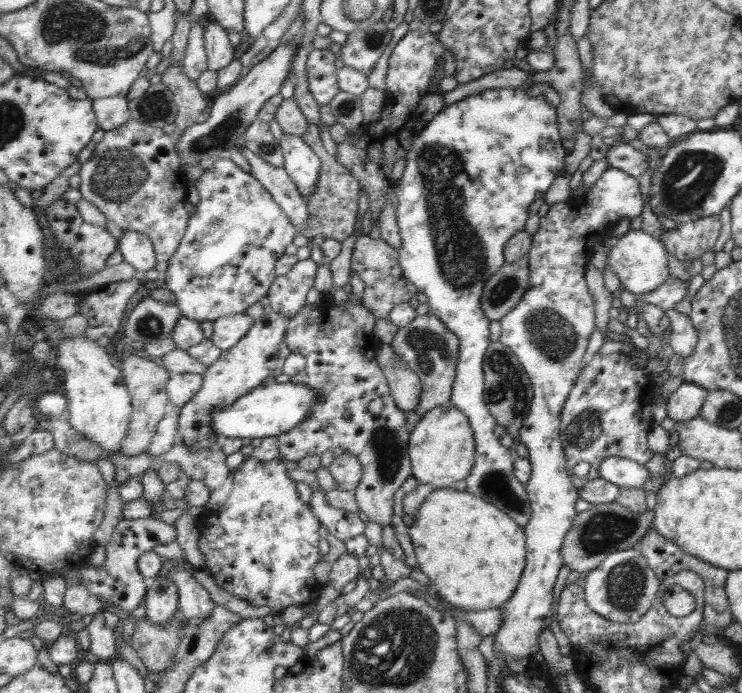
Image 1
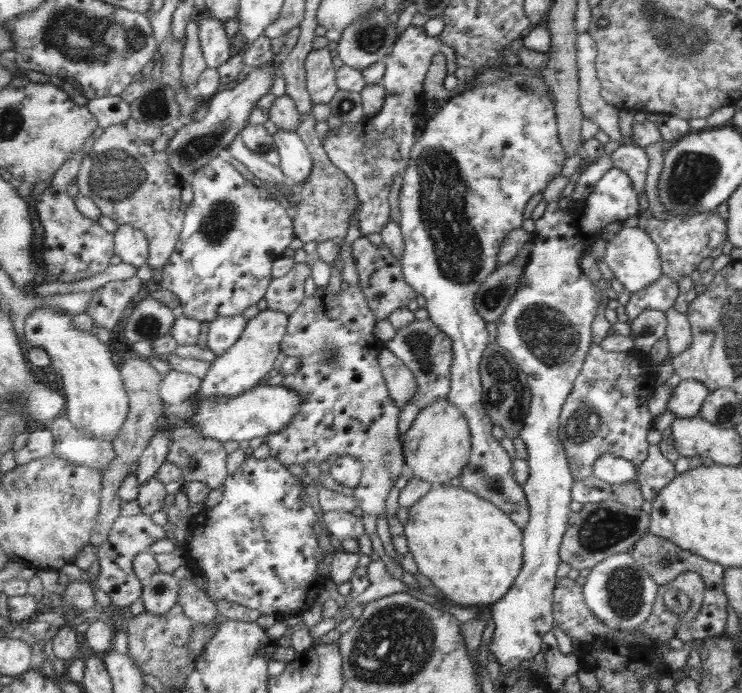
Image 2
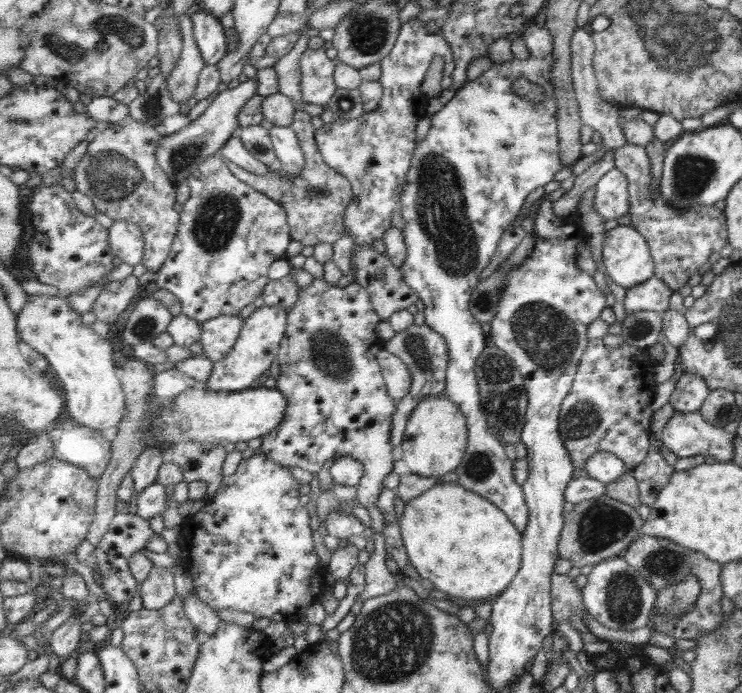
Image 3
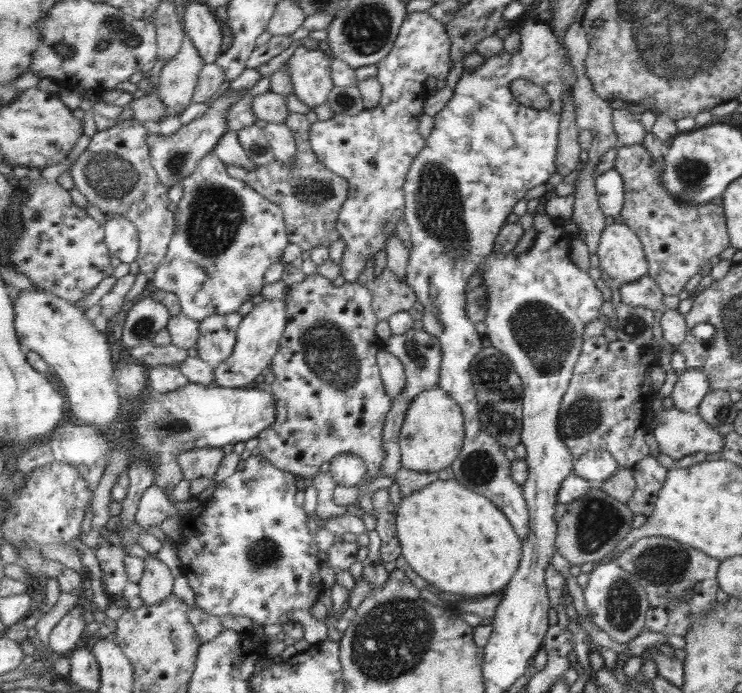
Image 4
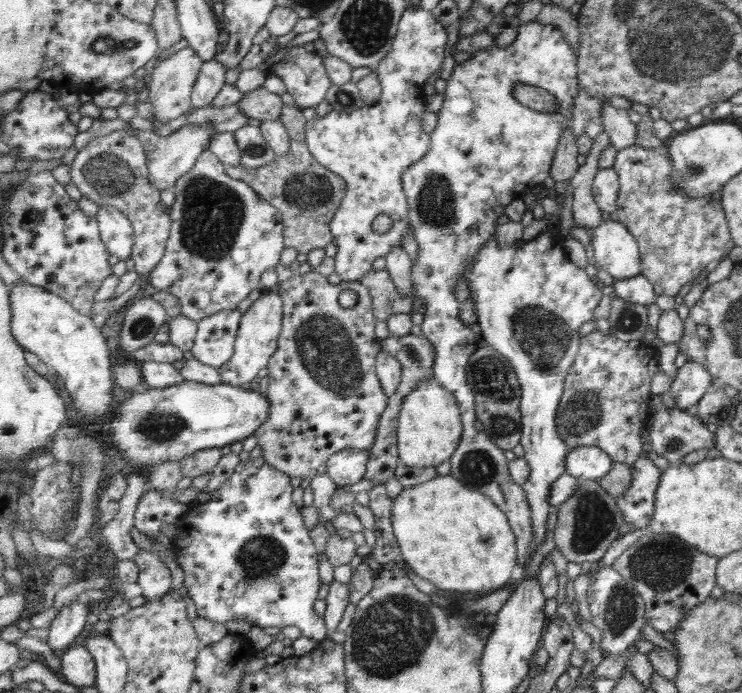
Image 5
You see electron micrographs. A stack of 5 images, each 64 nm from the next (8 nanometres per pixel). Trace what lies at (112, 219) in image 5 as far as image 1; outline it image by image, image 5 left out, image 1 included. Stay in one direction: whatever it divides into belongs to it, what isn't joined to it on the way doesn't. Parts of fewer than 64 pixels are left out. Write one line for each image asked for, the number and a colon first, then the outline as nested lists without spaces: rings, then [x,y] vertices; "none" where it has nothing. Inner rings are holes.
1: [[[125,232],[119,240],[119,252],[123,254],[125,262],[131,262],[139,270],[139,274],[145,274],[159,262],[155,254],[155,244],[149,240],[149,236],[141,232]]]
2: [[[125,224],[117,228],[115,232],[115,254],[127,262],[133,264],[137,268],[141,266],[149,266],[149,258],[151,258],[151,244],[147,240],[147,236],[141,232],[141,228],[135,228],[131,224]]]
3: [[[113,220],[109,234],[111,234],[113,256],[117,256],[121,262],[131,264],[131,266],[137,266],[143,262],[145,238],[143,238],[141,226],[133,224],[133,222]]]
4: [[[105,214],[107,218],[107,248],[115,258],[119,258],[123,264],[137,262],[141,254],[141,242],[139,242],[139,228],[125,216]]]

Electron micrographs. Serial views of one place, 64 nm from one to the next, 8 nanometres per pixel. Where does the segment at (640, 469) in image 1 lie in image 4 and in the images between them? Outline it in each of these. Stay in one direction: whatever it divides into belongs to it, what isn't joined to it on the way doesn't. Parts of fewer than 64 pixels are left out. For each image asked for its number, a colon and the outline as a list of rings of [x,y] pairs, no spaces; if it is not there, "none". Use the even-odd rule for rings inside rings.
2: [[[603,454],[593,464],[593,476],[607,484],[637,484],[637,466],[613,454]]]
3: [[[597,452],[593,454],[583,466],[581,470],[585,470],[585,476],[597,480],[597,482],[603,482],[603,484],[609,484],[613,480],[619,480],[619,476],[623,474],[629,474],[631,470],[625,468],[625,464],[613,456],[611,452]]]
4: [[[591,450],[573,460],[573,474],[597,484],[607,480],[617,470],[619,470],[619,464],[605,450]]]

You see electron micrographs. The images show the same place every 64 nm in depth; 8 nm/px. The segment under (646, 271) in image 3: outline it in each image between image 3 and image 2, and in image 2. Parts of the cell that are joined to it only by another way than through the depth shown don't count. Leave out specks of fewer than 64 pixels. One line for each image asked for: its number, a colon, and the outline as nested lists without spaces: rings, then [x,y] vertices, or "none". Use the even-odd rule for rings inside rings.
2: [[[635,226],[635,228],[619,228],[613,242],[607,242],[605,246],[605,258],[603,262],[609,266],[615,286],[625,288],[627,292],[637,292],[653,284],[657,278],[661,278],[661,260],[655,244]]]

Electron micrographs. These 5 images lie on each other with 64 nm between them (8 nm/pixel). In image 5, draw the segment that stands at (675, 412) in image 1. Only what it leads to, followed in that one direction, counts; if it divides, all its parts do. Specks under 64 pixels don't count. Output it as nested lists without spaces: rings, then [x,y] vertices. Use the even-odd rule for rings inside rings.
[[[687,362],[681,368],[677,368],[669,394],[679,410],[687,410],[693,408],[699,402],[699,398],[709,390],[711,390],[711,378],[705,366]]]

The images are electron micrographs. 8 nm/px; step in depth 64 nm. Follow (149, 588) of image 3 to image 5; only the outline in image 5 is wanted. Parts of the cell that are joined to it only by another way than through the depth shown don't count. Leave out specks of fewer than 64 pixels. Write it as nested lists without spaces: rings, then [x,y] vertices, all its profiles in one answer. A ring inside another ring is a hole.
[[[141,550],[135,562],[141,570],[137,584],[143,588],[145,600],[157,600],[173,592],[173,572],[157,552]]]

